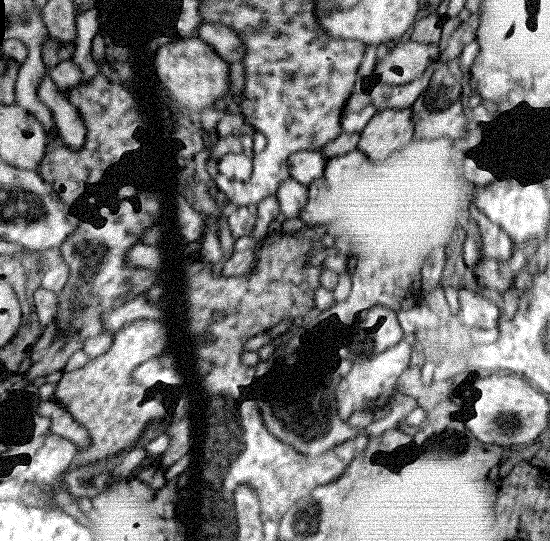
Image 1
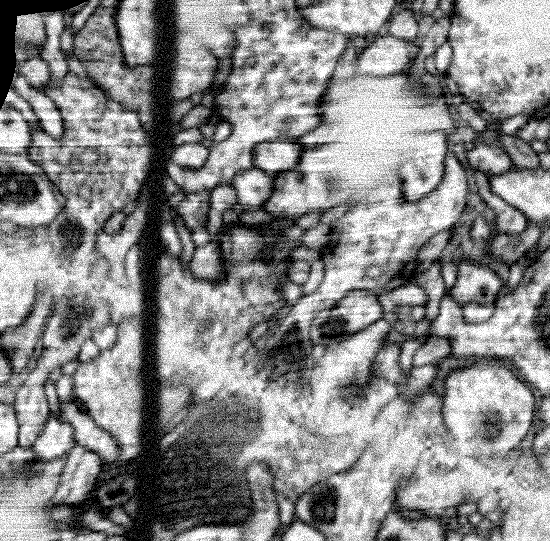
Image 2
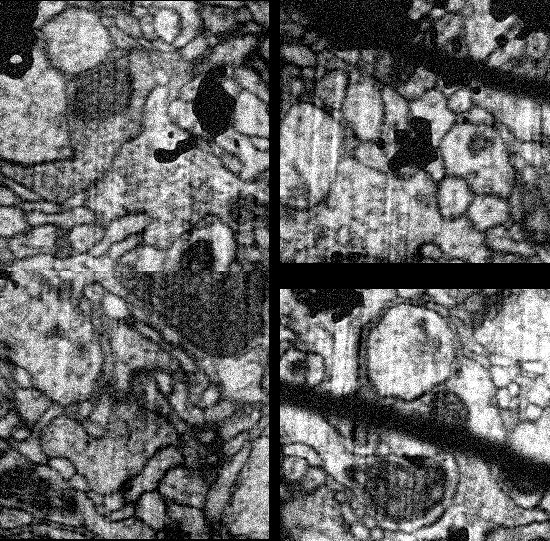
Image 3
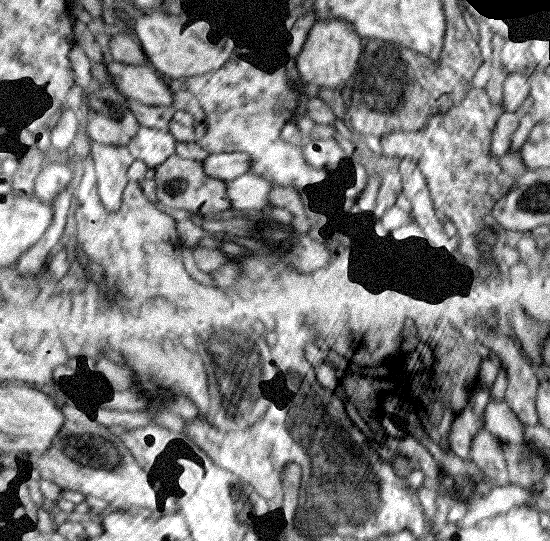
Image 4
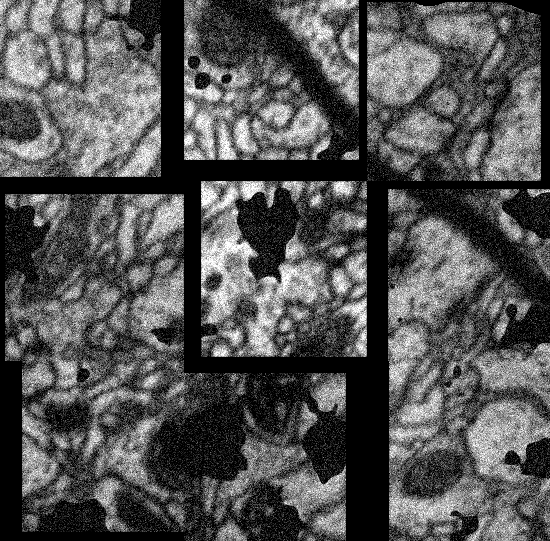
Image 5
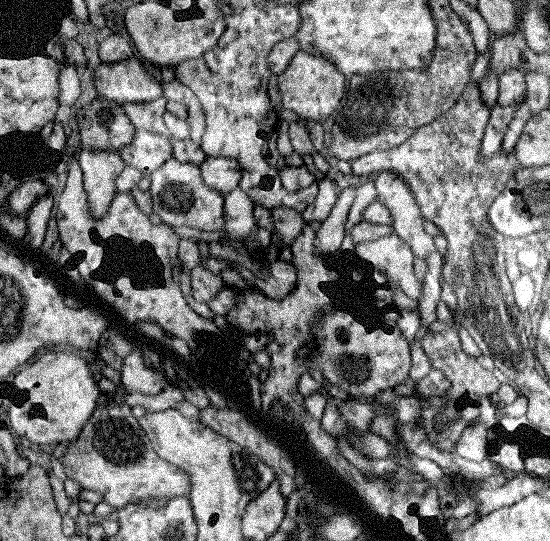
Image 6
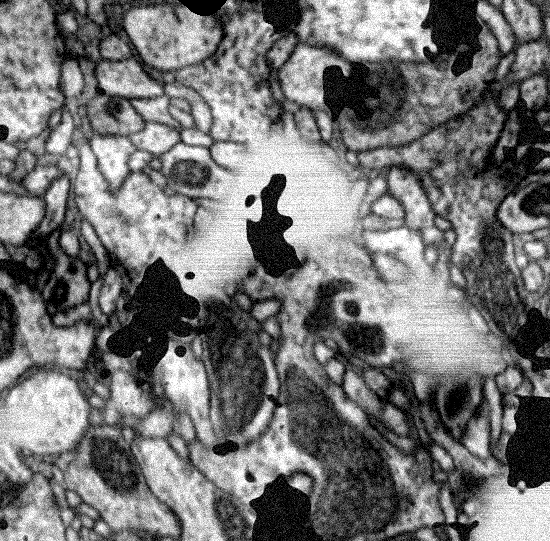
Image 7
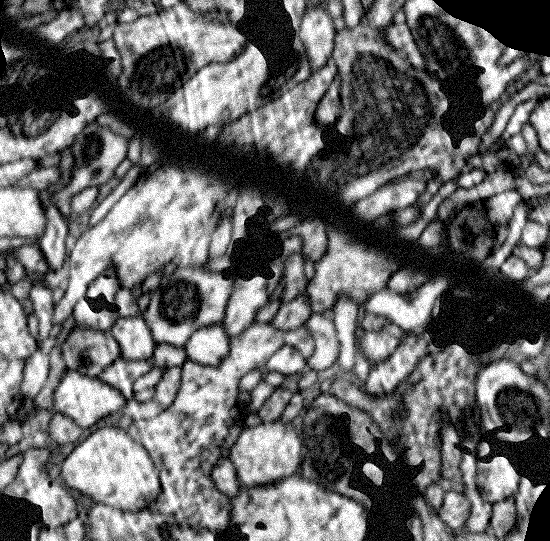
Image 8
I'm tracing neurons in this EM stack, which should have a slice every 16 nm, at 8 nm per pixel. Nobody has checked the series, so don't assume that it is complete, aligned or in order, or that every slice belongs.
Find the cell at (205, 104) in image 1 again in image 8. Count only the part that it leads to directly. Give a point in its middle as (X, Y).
(263, 453)

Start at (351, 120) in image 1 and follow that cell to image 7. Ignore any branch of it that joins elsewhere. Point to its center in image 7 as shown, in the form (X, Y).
(186, 121)

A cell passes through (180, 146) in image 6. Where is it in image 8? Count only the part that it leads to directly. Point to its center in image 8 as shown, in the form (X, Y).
(163, 356)

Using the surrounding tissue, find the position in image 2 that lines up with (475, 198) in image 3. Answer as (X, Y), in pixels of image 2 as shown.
(270, 177)

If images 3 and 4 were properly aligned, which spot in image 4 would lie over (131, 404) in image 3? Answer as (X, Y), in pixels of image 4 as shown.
(408, 395)

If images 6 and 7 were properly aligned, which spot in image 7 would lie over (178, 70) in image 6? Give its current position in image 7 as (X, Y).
(178, 73)

